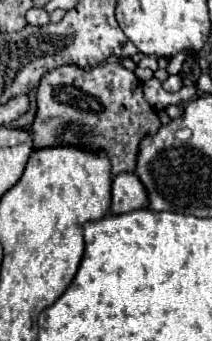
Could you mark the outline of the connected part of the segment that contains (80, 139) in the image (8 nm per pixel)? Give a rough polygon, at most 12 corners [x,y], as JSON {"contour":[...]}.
{"contour":[[120,64],[42,76],[34,150],[106,152],[134,172],[160,128]]}

